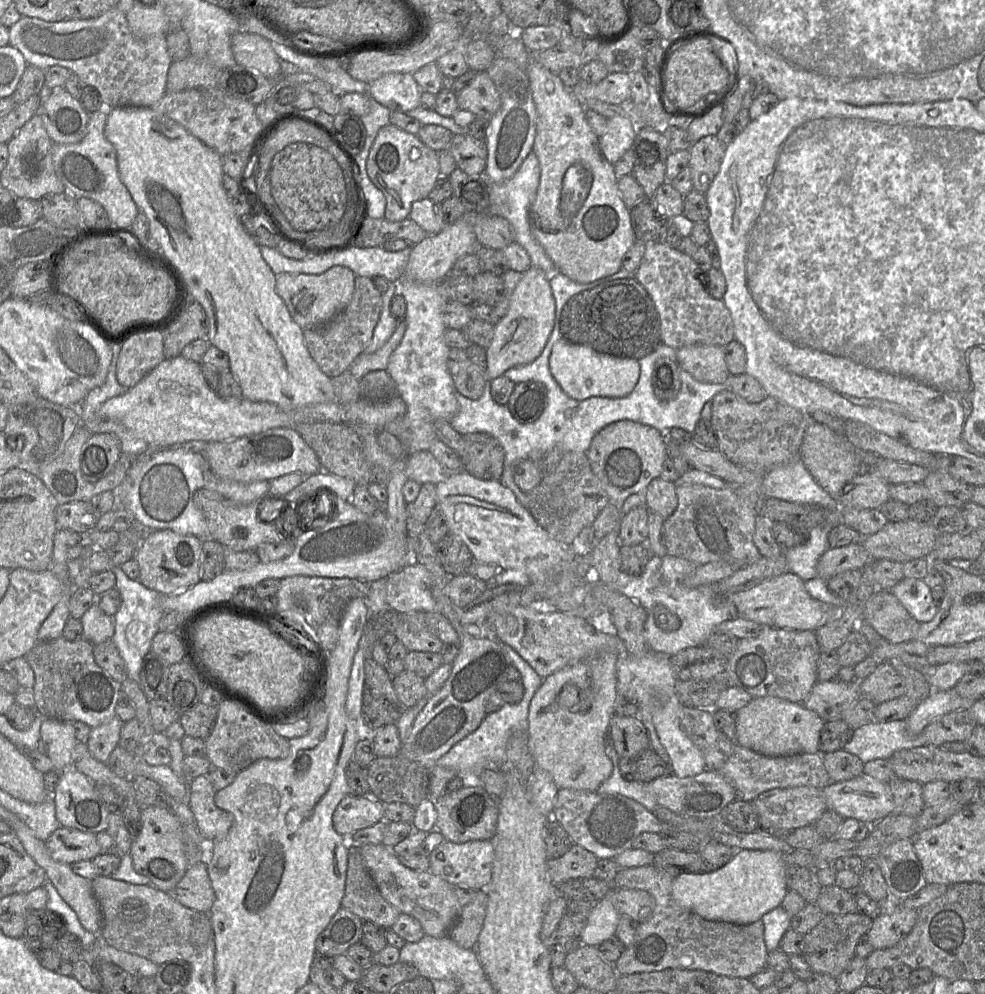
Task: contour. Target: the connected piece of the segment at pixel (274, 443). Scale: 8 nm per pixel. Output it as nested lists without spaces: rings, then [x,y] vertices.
[[[272,428],[230,441],[210,442],[205,445],[205,456],[216,476],[244,483],[271,481],[290,473],[306,477],[322,470],[315,451],[294,428]]]

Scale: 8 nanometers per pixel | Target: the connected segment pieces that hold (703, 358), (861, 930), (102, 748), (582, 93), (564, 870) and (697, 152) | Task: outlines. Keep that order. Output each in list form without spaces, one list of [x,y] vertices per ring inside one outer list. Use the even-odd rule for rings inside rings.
[[[688,345],[677,349],[676,354],[680,368],[697,381],[722,384],[730,376],[722,346]]]
[[[859,912],[845,915],[824,914],[821,921],[803,935],[802,957],[812,972],[838,978],[856,956],[856,946],[867,935],[873,919]]]
[[[116,716],[108,723],[91,729],[86,745],[95,759],[104,763],[108,761],[110,754],[118,746],[123,724]]]
[[[611,72],[597,84],[580,80],[571,91],[580,101],[599,100],[608,104],[619,105],[630,100],[630,75]]]
[[[573,844],[561,857],[548,859],[548,877],[553,885],[560,885],[575,878],[591,878],[594,876],[598,860],[592,852]]]
[[[716,135],[703,137],[692,144],[689,149],[692,191],[707,192],[720,169],[725,147]]]

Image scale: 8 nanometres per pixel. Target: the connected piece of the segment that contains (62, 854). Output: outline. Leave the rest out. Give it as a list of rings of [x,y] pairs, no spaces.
[[[59,827],[44,842],[52,859],[68,865],[101,854],[95,833],[74,828]]]

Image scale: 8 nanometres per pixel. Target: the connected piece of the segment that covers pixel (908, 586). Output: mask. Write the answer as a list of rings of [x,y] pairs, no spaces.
[[[903,578],[889,590],[919,623],[931,621],[938,610],[931,588],[922,579]]]

